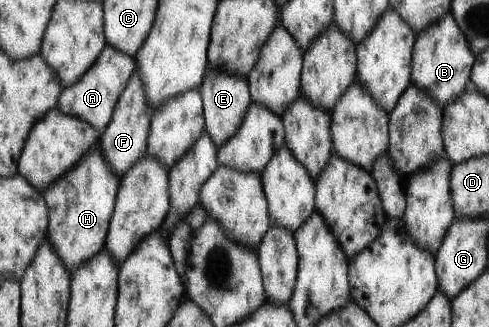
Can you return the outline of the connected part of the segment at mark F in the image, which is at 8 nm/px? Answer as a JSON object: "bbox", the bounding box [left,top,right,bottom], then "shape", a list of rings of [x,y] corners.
{"bbox":[100,67,151,179],"shape":[[[138,67],[134,70],[126,89],[120,95],[120,99],[116,102],[114,113],[110,118],[110,123],[106,129],[101,132],[100,149],[104,159],[108,161],[110,169],[114,175],[118,175],[118,179],[124,177],[124,173],[147,154],[147,143],[150,131],[151,111],[148,109],[148,101],[146,101],[146,89],[142,83],[142,77],[138,73]]]}

